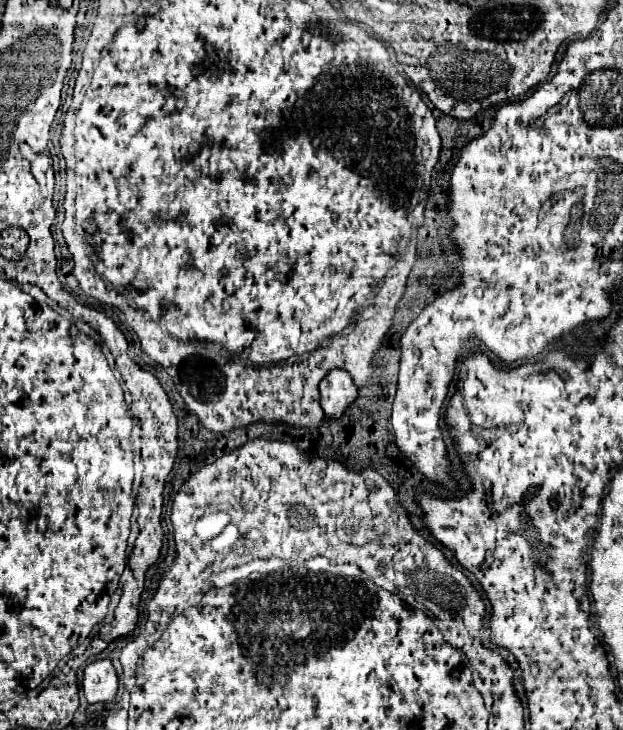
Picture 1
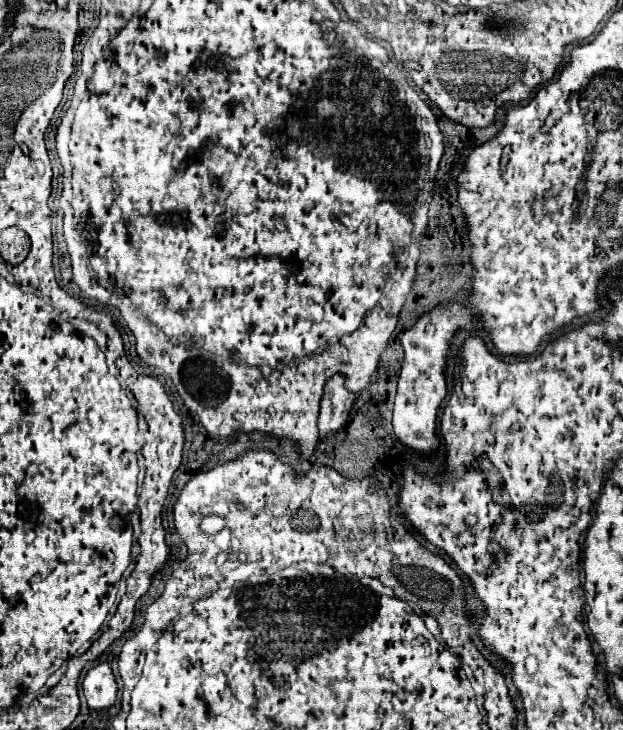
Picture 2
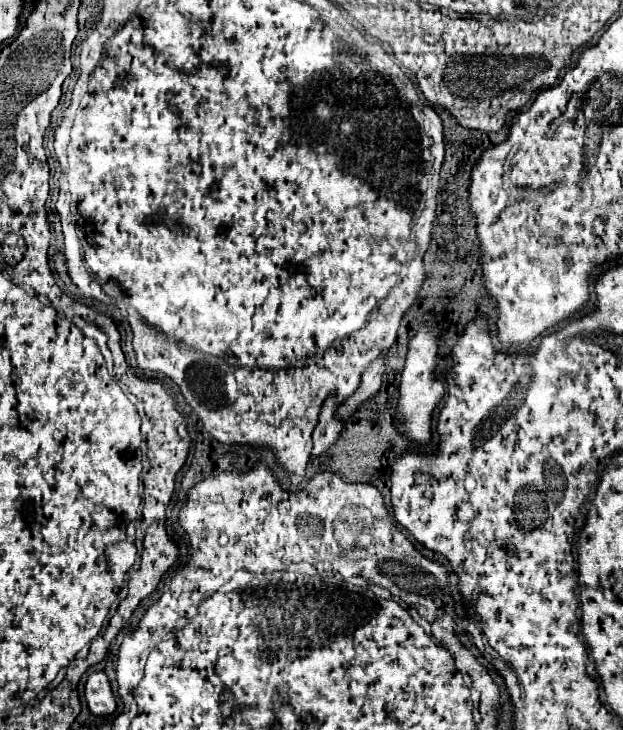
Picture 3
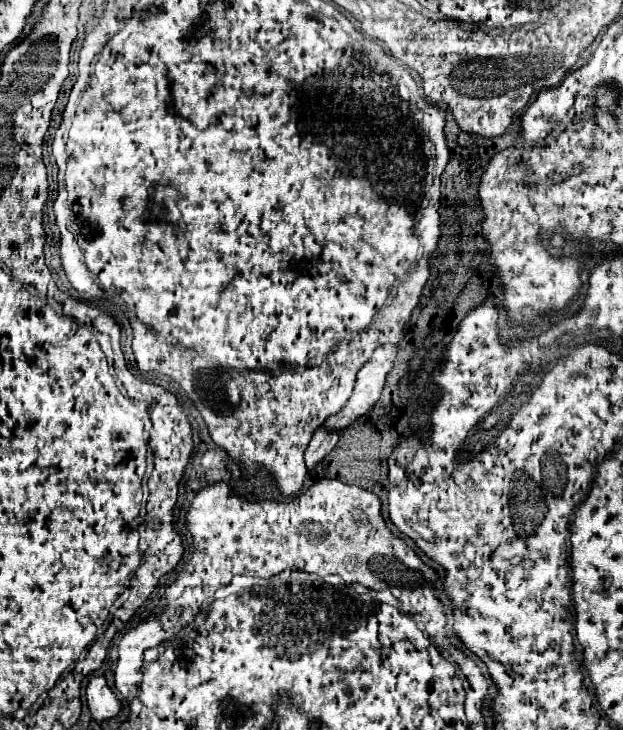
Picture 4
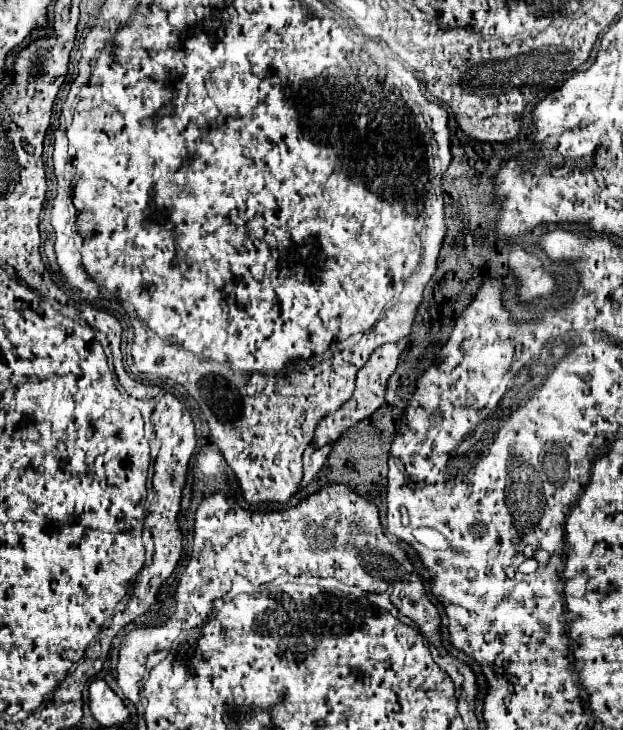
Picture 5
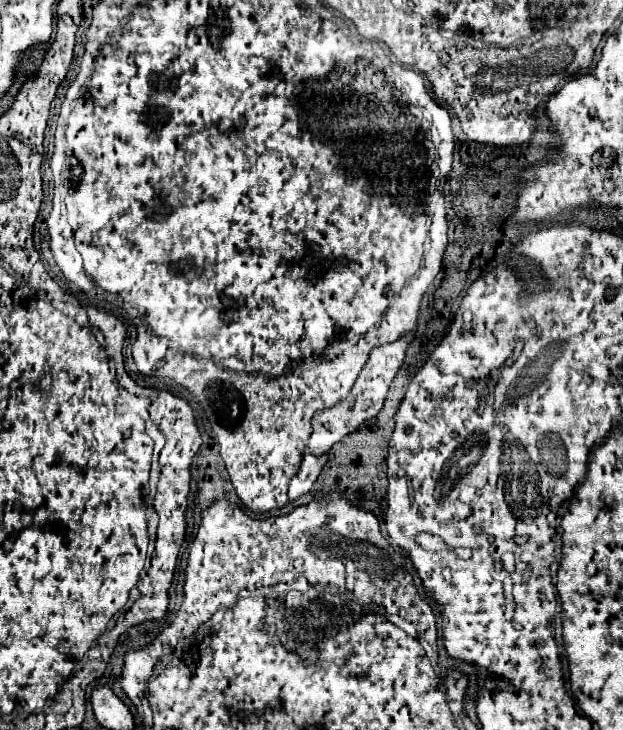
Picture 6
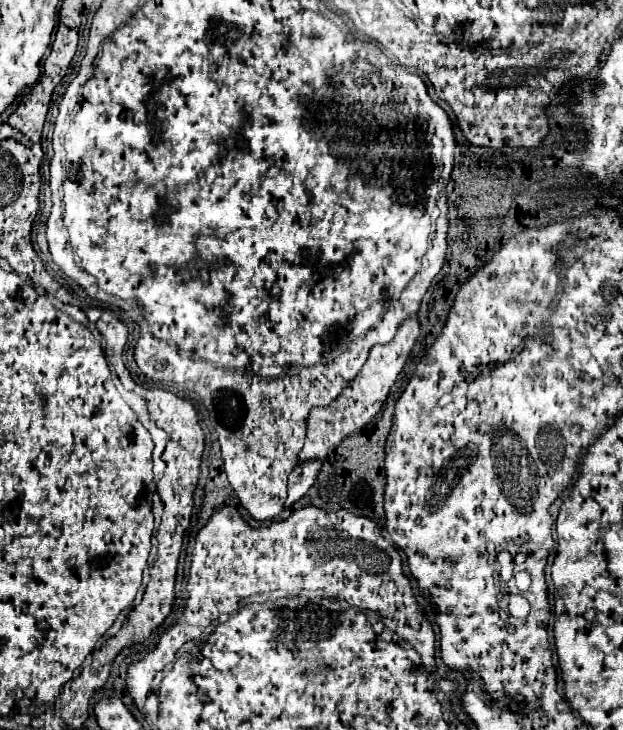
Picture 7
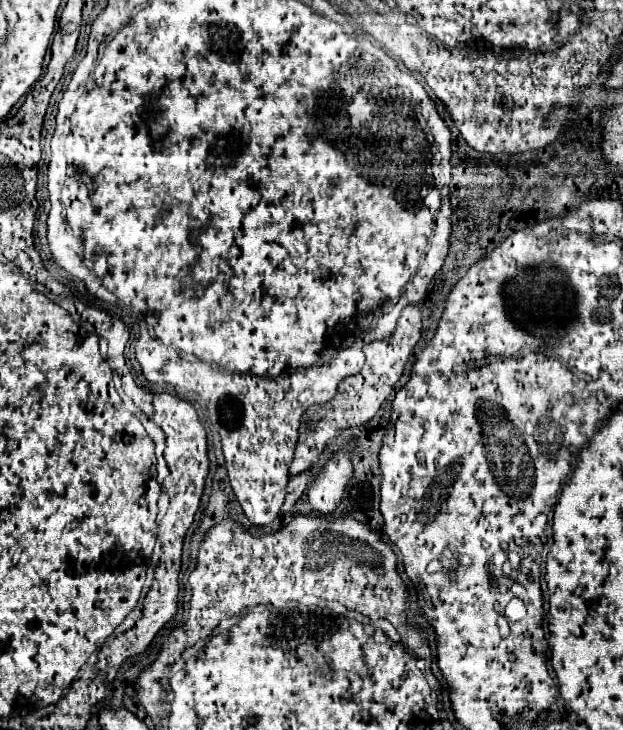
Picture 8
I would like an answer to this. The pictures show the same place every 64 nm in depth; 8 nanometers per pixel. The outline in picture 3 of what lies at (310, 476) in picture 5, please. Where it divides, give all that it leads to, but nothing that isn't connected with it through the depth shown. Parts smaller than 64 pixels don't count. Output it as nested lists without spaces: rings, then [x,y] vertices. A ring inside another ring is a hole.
[[[328,398],[322,412],[320,412],[320,422],[312,432],[314,446],[312,446],[312,456],[310,458],[320,456],[322,452],[326,452],[338,440],[338,434],[342,430],[342,422],[334,416],[336,408],[338,406],[332,402],[332,398]]]

